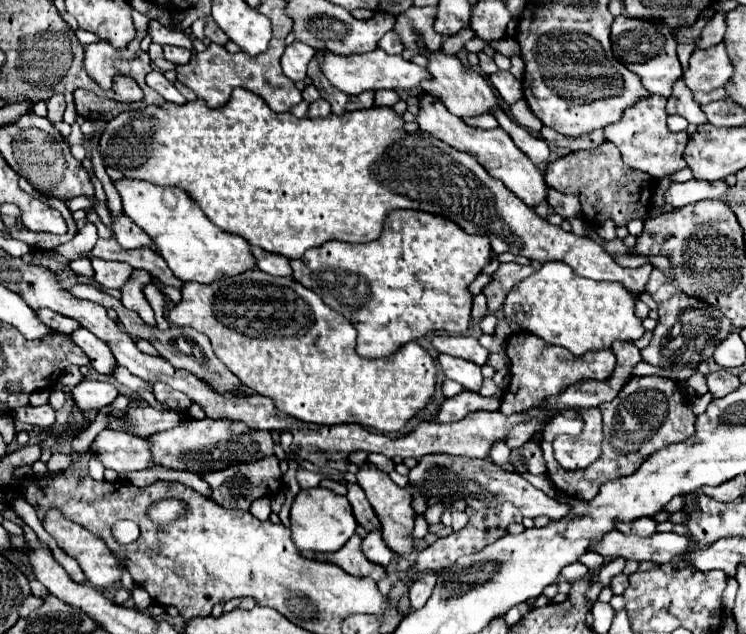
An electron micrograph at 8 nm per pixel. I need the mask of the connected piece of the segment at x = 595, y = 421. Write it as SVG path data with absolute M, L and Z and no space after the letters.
M598 407L576 410L585 420L581 436L561 436L555 440L555 458L565 470L581 470L601 456L601 414Z

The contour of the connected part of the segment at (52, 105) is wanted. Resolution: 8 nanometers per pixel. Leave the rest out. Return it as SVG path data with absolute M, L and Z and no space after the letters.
M63 94L51 96L51 98L47 100L47 108L49 108L47 118L49 118L51 122L61 122L63 112L65 112L65 98L63 98Z

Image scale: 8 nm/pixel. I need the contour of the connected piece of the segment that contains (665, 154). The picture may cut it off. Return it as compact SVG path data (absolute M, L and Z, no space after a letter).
M663 96L641 98L639 102L635 102L633 106L629 106L623 112L623 116L617 124L609 124L603 128L605 138L619 148L623 162L635 170L651 174L653 178L671 176L687 166L683 160L683 148L685 148L689 136L687 136L687 132L671 132L667 128L665 104L667 104L667 98L663 98Z

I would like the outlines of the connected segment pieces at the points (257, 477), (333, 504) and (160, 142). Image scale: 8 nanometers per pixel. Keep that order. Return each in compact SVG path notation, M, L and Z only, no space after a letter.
M263 458L263 460L255 460L255 462L241 462L241 464L233 464L227 466L223 470L215 470L209 474L201 476L209 488L211 488L211 500L219 506L225 506L227 510L249 510L253 500L263 498L263 496L271 496L277 490L283 490L283 482L281 482L281 470L279 470L279 460L273 458Z
M325 488L301 490L291 506L291 534L297 550L301 552L337 552L355 532L357 522L345 496Z
M235 88L231 94L231 100L217 110L211 110L205 100L195 100L195 102L187 102L183 106L179 104L171 104L165 102L161 106L145 106L139 110L127 110L121 112L117 118L113 118L109 122L109 130L105 134L101 134L99 138L99 150L101 150L101 158L105 162L105 166L117 168L123 172L125 178L137 178L137 180L145 180L151 184L159 184L159 186L177 186L189 192L189 196L193 196L193 200L199 204L199 208L203 210L203 214L221 230L231 232L231 234L239 234L245 240L249 240L255 246L261 246L263 250L269 250L273 254L281 254L285 258L301 258L305 254L305 250L315 248L325 244L327 240L343 240L343 242L371 242L377 240L381 236L381 230L385 226L387 214L391 210L401 210L401 208L409 208L409 210L421 210L421 212L429 212L429 214L437 214L443 216L451 222L455 222L459 228L463 228L467 234L477 234L477 236L487 236L491 240L491 250L493 254L503 254L503 252L511 252L517 256L525 256L529 260L537 260L537 262L549 262L549 260L561 260L565 264L569 264L579 276L583 278L591 278L591 280L617 280L621 282L627 290L631 290L633 294L639 294L645 290L647 278L653 270L651 264L639 266L639 268L623 268L619 266L595 240L591 238L581 238L575 236L573 232L565 232L561 226L553 226L547 220L543 220L541 216L537 216L537 212L529 206L525 206L525 202L521 202L521 198L517 198L503 182L497 182L497 178L485 174L485 168L479 166L479 162L467 154L467 152L457 152L451 146L447 146L445 142L441 142L439 138L431 136L431 134L407 134L405 132L405 120L389 106L373 106L369 110L357 110L357 112L347 112L341 116L331 114L329 118L319 118L319 120L311 120L311 118L295 118L291 112L285 114L277 114L273 112L265 100L261 100L261 96L243 90L243 88Z

